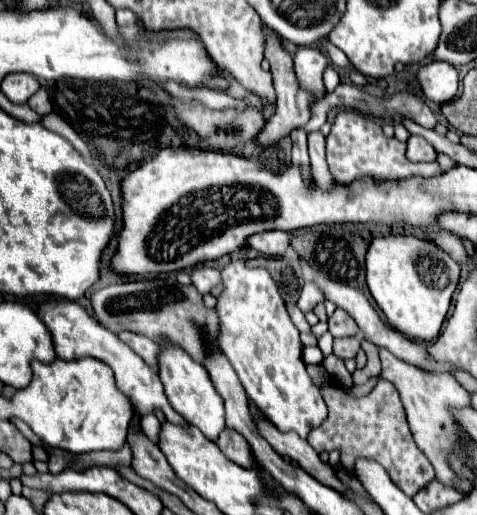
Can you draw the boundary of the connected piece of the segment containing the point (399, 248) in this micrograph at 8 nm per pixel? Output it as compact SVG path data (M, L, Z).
M389 235L389 237L377 237L371 241L365 257L365 267L367 267L369 291L375 303L379 305L379 309L385 313L387 323L395 331L405 333L405 337L411 337L415 341L433 341L439 335L439 329L451 305L453 291L457 289L457 283L459 283L457 261L427 239L419 239L415 235Z

